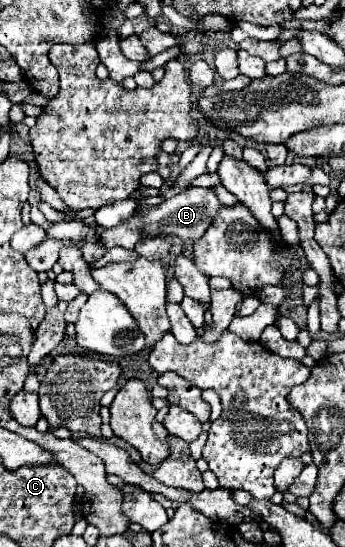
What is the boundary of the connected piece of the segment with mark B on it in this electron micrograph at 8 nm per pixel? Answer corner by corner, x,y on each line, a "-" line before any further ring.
188,188
180,194
176,194
170,200
164,200
156,206
136,210
128,220
122,220
114,228
104,228
104,226
94,226
94,236
104,244
106,250
114,246
124,246
126,250
134,250
138,242
146,238
156,238
156,236
178,236
182,242
188,240
198,240
206,228
210,226
210,220
218,214
218,208
222,204
218,202
216,194
212,188

